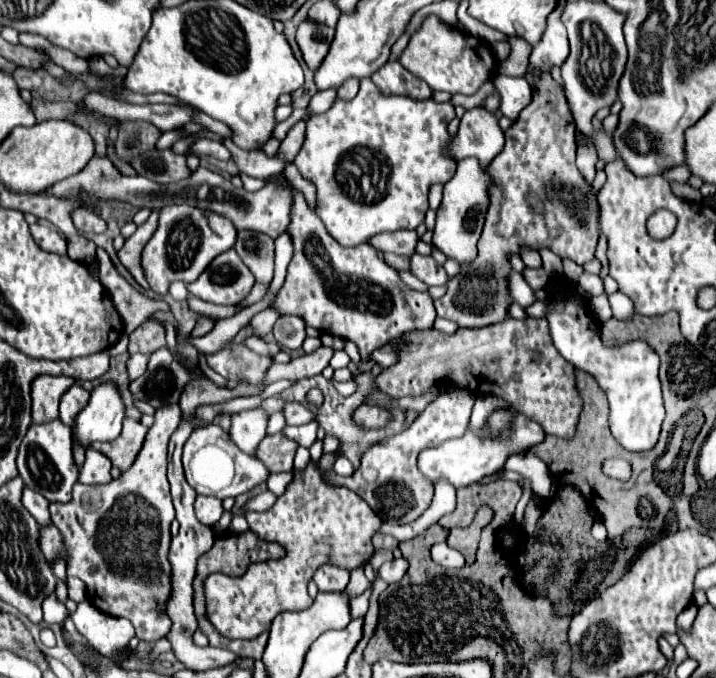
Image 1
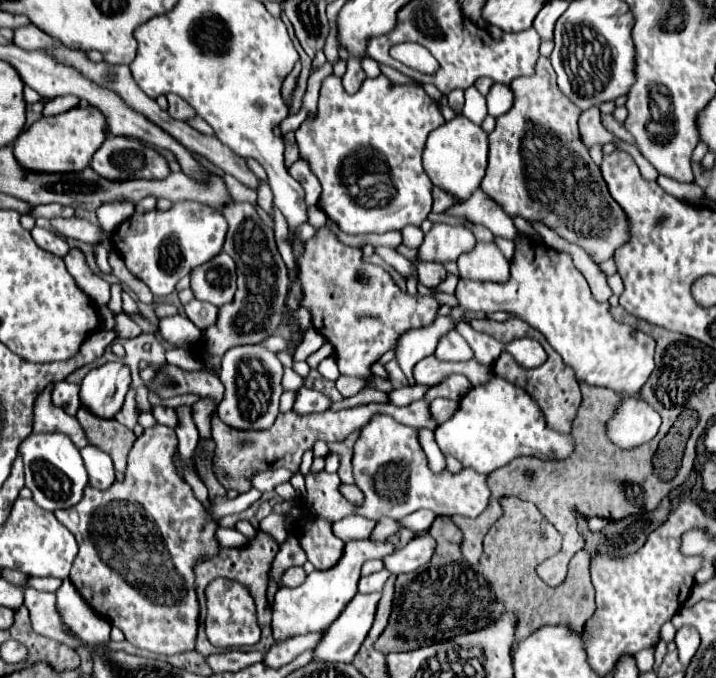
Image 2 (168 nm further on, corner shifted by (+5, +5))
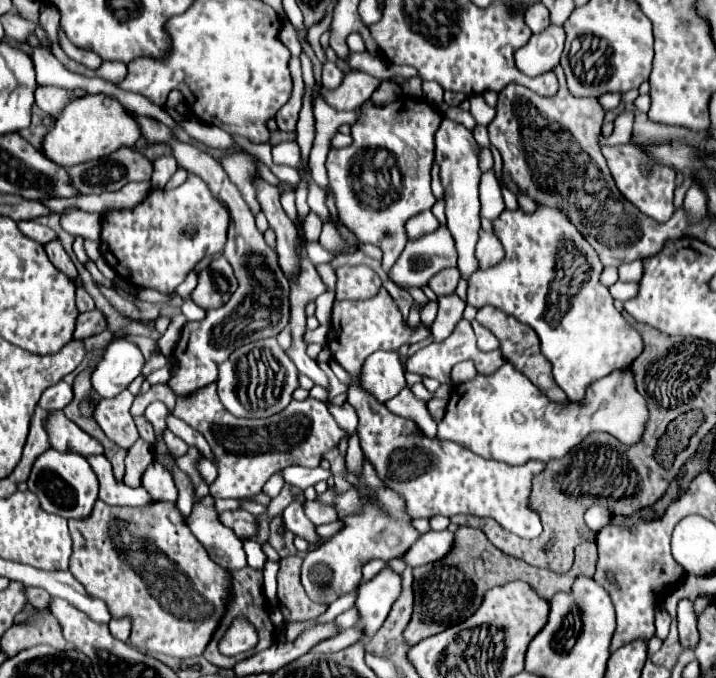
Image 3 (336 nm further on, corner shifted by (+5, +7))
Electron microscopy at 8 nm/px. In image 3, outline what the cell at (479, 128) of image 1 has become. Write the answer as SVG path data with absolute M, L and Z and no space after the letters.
M443 119L441 127L435 135L435 161L441 167L441 183L445 189L445 213L447 213L447 227L455 239L457 245L457 269L461 271L461 277L469 281L469 277L479 271L479 261L475 257L475 245L477 245L477 233L479 233L479 153L475 145L473 133L463 127L461 123L455 123L451 119Z

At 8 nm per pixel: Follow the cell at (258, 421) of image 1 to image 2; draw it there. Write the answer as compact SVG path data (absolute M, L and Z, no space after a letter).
M241 345L227 351L221 361L221 383L225 385L225 395L221 407L217 409L219 419L237 429L253 429L263 431L273 425L273 419L279 415L279 397L283 393L281 387L283 365L275 357L275 353L267 351L261 345Z

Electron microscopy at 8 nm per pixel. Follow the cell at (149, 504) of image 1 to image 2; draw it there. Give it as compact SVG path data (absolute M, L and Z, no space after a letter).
M157 423L145 429L133 443L123 481L115 481L105 491L85 487L85 495L77 507L53 511L55 517L75 535L79 545L69 575L79 595L95 613L119 627L129 643L161 655L195 649L195 619L199 617L199 603L195 601L193 563L219 551L219 543L215 541L217 523L207 517L191 487L175 473L171 461L175 449L177 437L171 427Z

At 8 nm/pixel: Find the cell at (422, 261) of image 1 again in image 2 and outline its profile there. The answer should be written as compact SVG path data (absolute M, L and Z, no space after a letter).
M417 263L417 275L419 275L419 283L431 289L445 279L447 271L443 269L441 263Z

